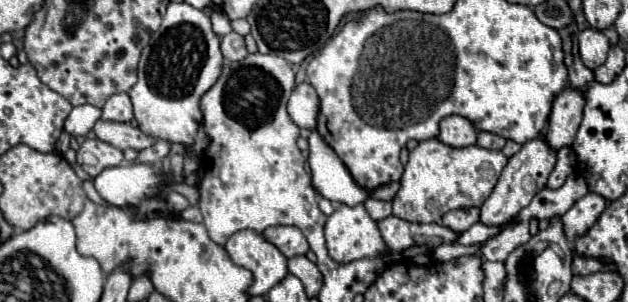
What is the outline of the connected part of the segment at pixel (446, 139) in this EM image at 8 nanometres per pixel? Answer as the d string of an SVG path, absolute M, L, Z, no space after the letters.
M449 115L441 121L439 139L449 147L469 147L477 141L477 131L469 119L461 115Z

